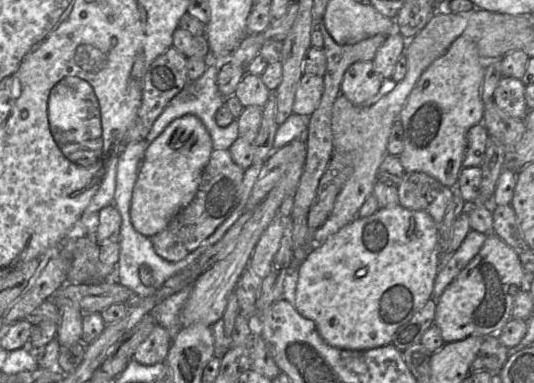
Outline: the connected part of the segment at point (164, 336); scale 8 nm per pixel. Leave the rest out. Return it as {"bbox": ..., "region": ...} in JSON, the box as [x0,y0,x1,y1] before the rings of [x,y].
{"bbox":[133,325,171,365],"region":[[[156,325],[135,350],[133,360],[141,365],[164,363],[171,343],[171,333],[164,327]]]}

